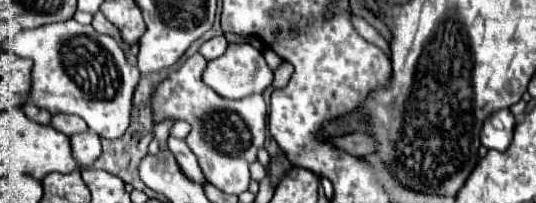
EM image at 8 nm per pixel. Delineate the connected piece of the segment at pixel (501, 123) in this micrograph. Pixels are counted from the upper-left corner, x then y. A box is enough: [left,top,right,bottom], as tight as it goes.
[481,110,515,152]

